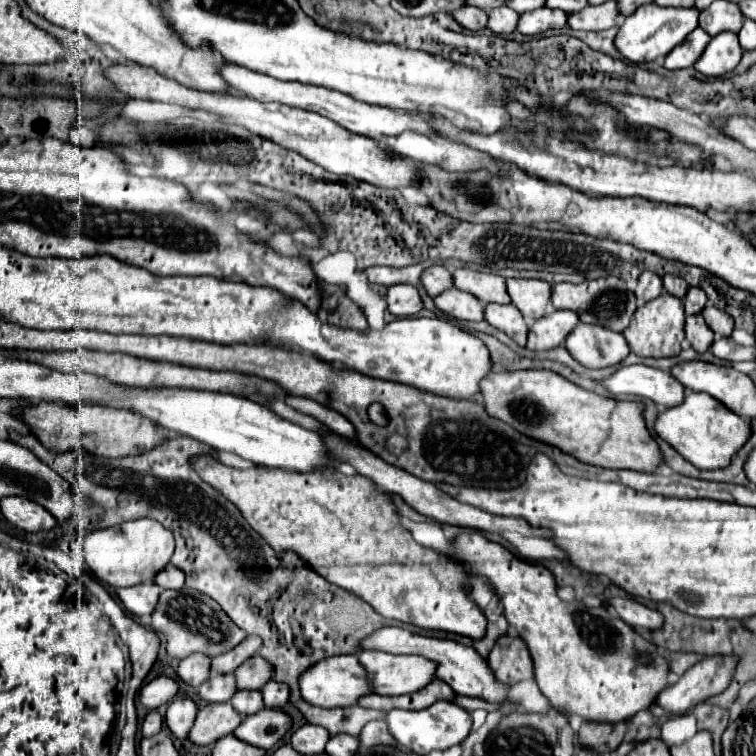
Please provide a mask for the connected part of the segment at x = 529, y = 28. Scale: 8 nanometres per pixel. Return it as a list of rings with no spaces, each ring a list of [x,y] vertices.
[[[540,7],[530,13],[522,13],[518,21],[518,31],[524,35],[538,35],[548,29],[562,29],[568,25],[568,13],[560,9],[548,9]]]

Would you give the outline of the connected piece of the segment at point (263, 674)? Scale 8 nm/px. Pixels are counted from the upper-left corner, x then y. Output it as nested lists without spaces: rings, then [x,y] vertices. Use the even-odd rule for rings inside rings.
[[[254,655],[244,661],[234,675],[238,689],[262,689],[262,683],[268,683],[274,677],[274,667],[270,667],[270,663],[266,663],[260,655]]]

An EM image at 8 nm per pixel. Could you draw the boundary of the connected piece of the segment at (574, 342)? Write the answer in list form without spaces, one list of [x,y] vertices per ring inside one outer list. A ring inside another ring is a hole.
[[[578,323],[564,345],[568,353],[588,369],[616,367],[630,353],[622,333],[586,323]]]

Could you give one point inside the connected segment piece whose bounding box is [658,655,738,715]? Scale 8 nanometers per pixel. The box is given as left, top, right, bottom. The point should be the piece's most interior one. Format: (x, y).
(709, 677)

